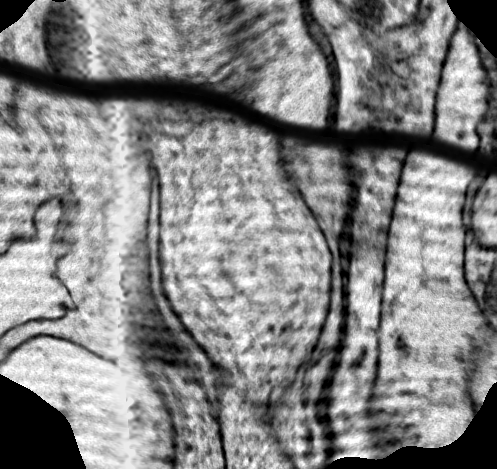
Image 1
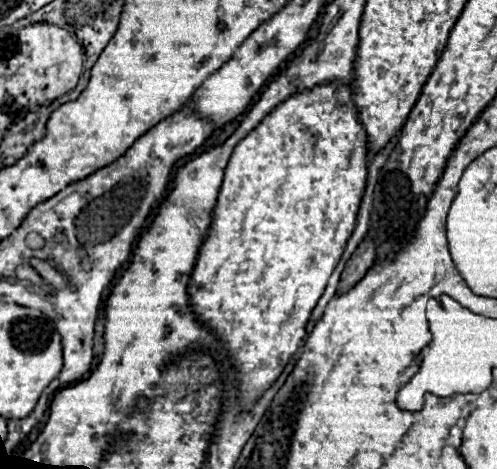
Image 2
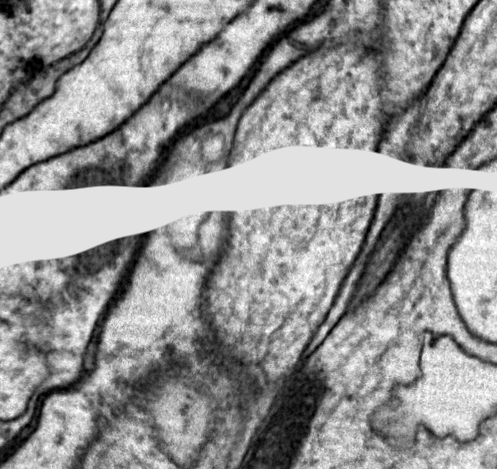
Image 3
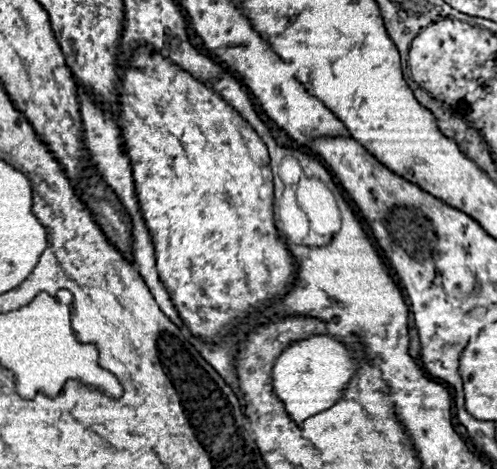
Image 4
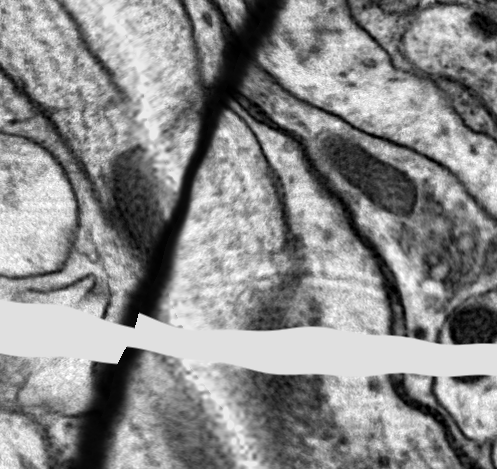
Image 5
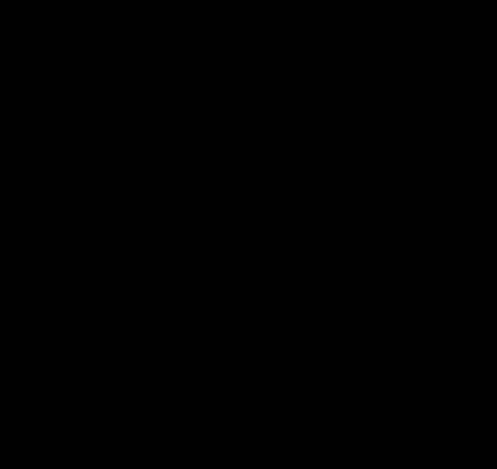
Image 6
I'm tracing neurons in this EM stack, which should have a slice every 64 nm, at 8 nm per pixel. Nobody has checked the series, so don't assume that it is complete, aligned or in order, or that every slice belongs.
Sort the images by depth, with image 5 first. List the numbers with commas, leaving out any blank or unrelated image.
5, 2, 1, 3, 4

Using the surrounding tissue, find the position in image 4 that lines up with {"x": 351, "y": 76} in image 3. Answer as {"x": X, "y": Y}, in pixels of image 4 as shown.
{"x": 160, "y": 99}

